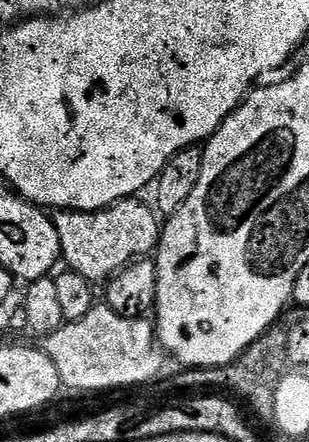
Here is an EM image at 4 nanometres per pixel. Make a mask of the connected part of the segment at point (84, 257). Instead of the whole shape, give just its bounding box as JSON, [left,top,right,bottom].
[54,198,162,282]

